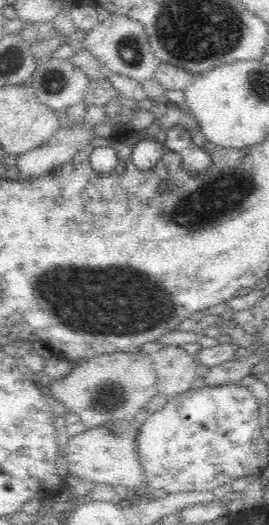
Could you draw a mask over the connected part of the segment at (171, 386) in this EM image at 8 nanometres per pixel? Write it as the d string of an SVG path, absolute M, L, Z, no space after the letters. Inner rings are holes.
M165 345L151 354L158 394L166 398L178 397L192 388L197 379L195 355L188 354L181 346Z

